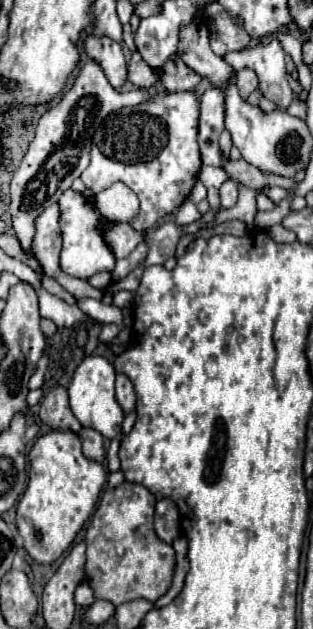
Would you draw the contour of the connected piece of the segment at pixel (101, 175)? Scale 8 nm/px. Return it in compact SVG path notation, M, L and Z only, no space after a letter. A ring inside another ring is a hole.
M177 91L177 93L153 93L145 103L135 107L123 107L105 117L105 121L93 133L91 143L91 163L81 173L81 181L85 187L93 189L95 193L109 189L115 181L125 183L141 203L139 215L129 221L129 225L143 233L165 215L171 215L191 193L193 185L197 183L197 175L201 169L201 157L197 151L197 97L191 91Z

